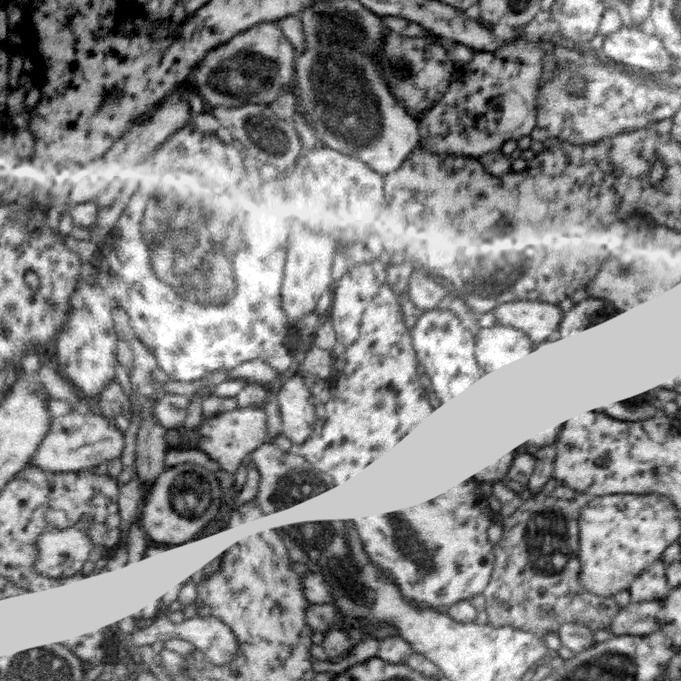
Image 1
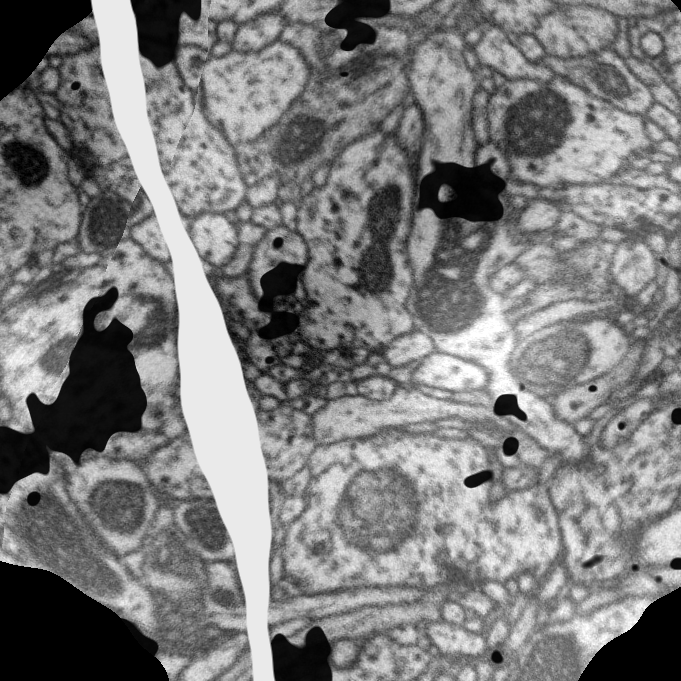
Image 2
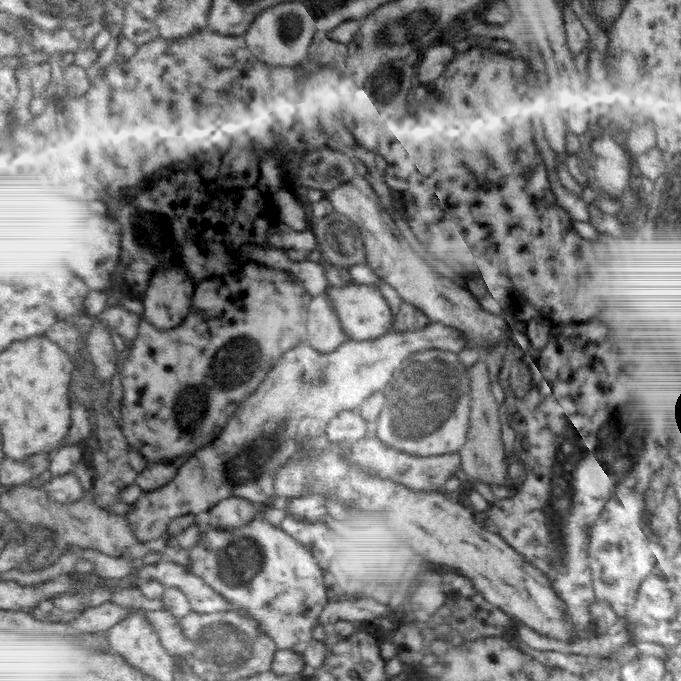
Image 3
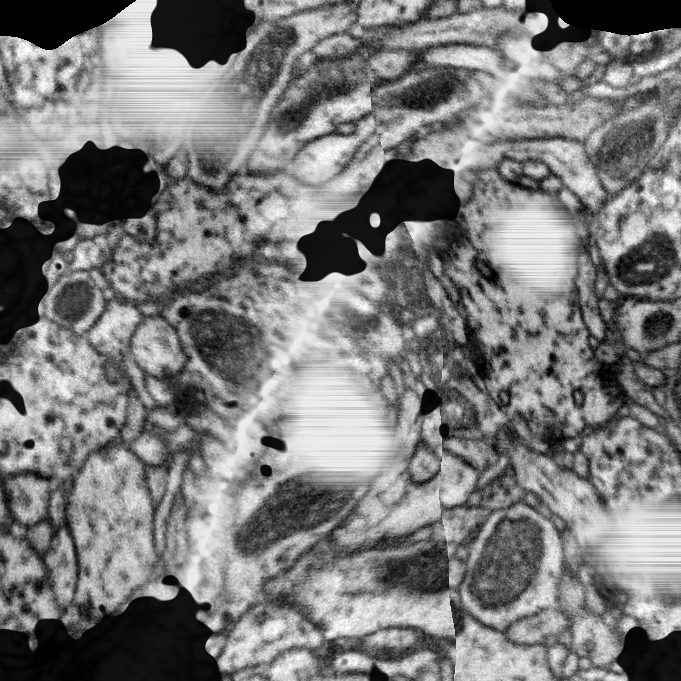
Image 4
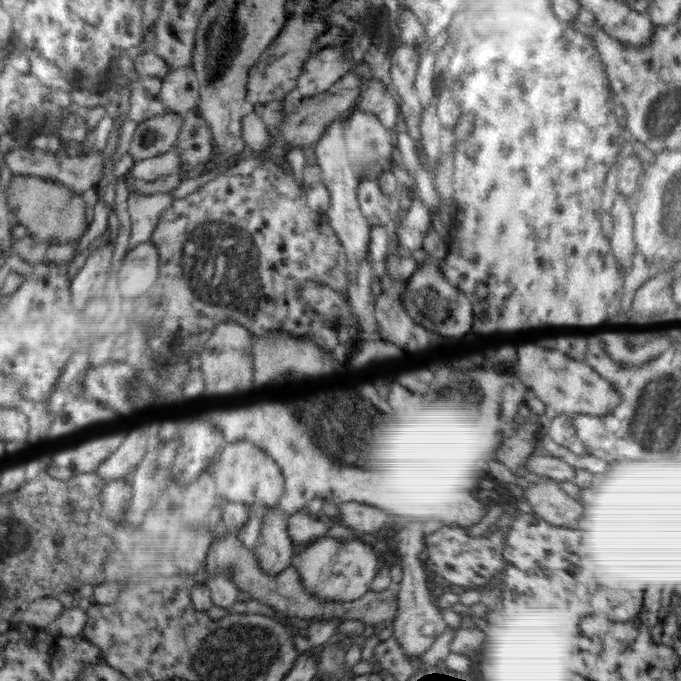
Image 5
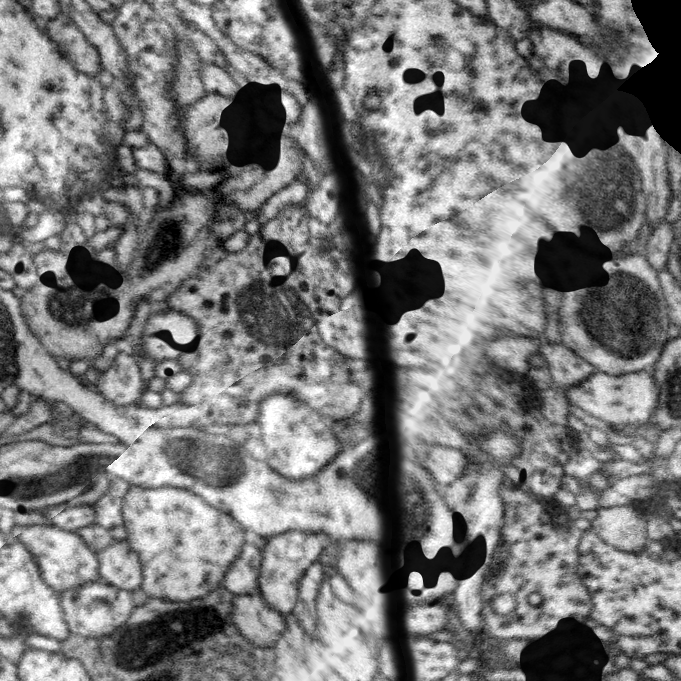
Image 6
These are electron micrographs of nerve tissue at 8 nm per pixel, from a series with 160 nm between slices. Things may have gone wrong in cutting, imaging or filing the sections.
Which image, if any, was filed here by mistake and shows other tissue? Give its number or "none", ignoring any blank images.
none

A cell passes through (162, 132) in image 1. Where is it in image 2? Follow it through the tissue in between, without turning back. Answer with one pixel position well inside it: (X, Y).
(447, 638)

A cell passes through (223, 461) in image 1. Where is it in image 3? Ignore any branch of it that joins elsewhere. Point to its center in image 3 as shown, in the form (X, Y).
(364, 315)

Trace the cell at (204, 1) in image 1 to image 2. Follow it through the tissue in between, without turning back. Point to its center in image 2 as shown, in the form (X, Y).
(200, 672)

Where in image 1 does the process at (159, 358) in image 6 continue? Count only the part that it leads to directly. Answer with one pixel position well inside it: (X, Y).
(503, 351)

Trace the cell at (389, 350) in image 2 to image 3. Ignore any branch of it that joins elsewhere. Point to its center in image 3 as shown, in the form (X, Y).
(323, 333)

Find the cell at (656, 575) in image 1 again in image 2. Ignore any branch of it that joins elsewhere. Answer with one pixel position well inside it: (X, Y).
(266, 28)

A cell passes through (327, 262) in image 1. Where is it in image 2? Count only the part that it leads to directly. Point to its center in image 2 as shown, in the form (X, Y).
(350, 416)

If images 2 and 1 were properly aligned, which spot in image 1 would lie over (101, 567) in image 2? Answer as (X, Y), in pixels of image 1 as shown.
(330, 53)

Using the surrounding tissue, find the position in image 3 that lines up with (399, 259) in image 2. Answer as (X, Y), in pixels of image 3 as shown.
(240, 392)

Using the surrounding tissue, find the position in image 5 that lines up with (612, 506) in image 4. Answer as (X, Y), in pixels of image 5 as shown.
(589, 376)

